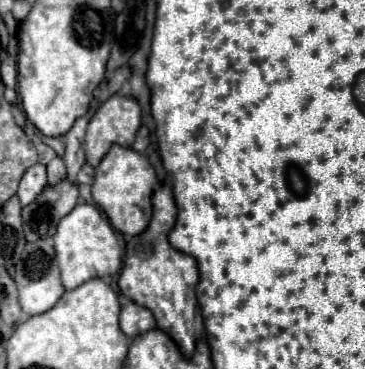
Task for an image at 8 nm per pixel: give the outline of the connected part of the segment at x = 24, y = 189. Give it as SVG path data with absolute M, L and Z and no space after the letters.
M35 163L31 165L25 175L19 181L19 189L17 195L21 199L21 205L31 203L31 199L35 199L35 195L39 195L39 191L43 191L43 187L47 185L47 173L45 173L45 165Z

